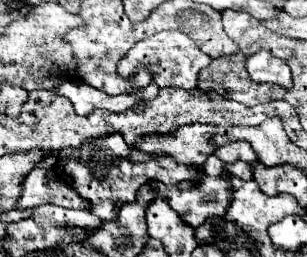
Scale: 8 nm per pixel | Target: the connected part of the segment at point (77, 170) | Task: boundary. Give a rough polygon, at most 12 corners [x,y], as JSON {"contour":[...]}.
{"contour":[[120,134],[58,152],[62,176],[100,220],[136,200],[148,180],[180,184],[218,176],[174,158],[128,162]]}

